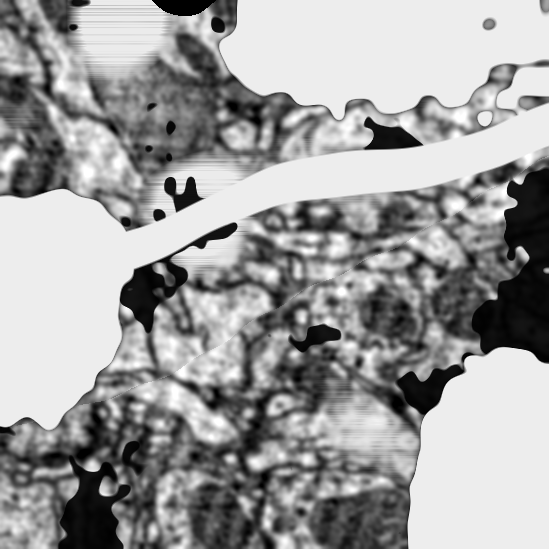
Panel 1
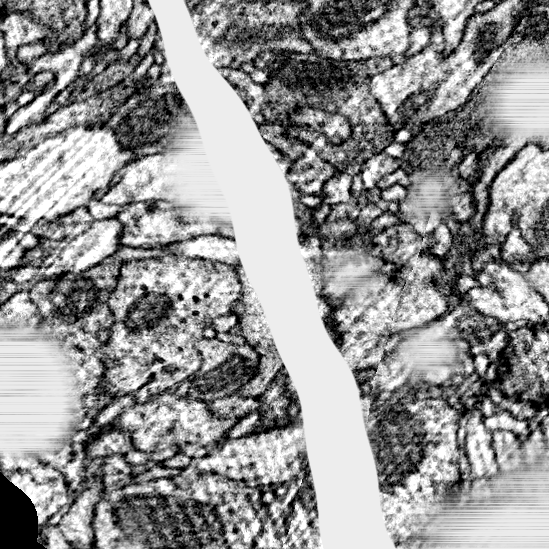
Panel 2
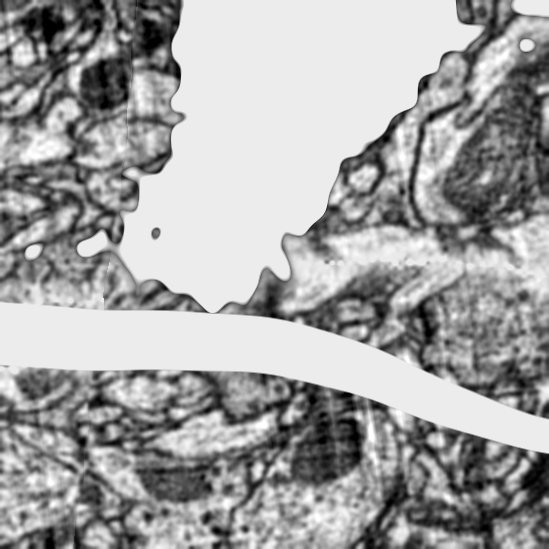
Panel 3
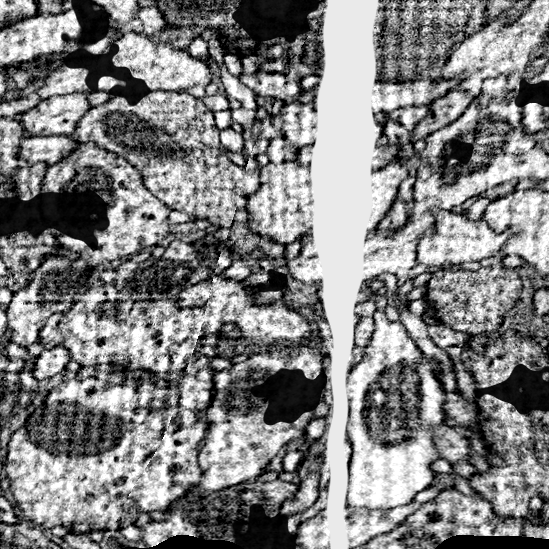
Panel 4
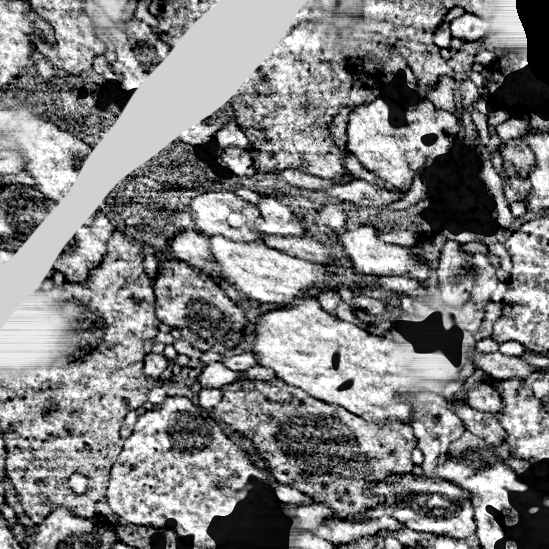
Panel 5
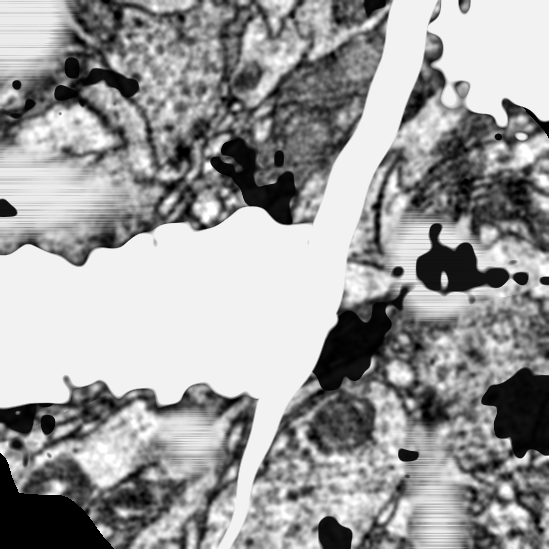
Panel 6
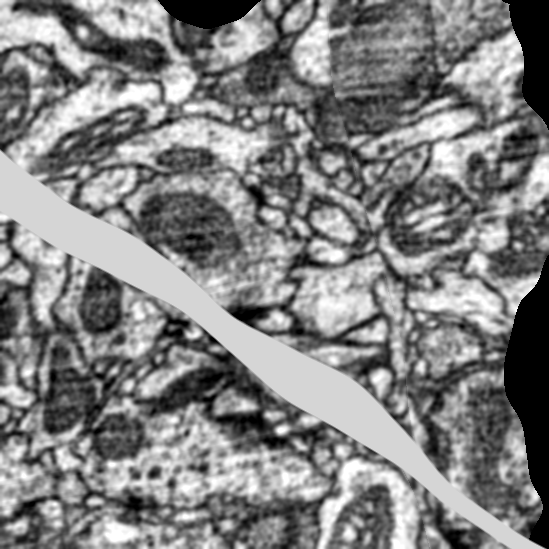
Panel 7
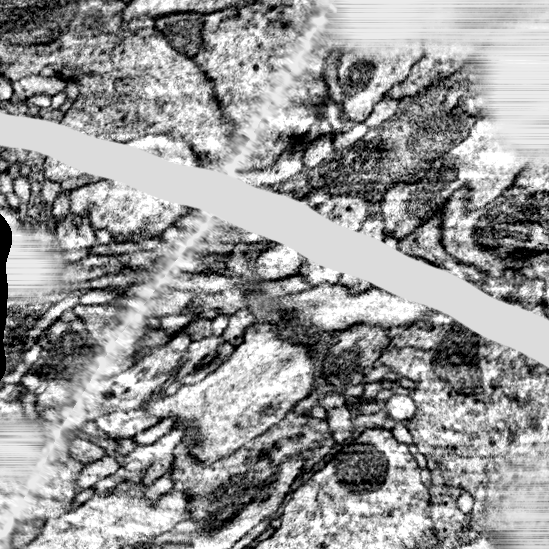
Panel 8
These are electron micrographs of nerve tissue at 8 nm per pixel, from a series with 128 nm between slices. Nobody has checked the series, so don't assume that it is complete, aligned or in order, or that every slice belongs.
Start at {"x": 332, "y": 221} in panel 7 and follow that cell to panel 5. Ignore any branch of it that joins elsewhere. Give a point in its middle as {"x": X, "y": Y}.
{"x": 221, "y": 212}

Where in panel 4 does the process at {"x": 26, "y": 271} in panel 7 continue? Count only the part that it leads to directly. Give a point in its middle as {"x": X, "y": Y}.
{"x": 43, "y": 149}

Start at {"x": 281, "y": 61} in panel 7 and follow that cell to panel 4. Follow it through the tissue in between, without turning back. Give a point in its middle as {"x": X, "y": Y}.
{"x": 219, "y": 2}

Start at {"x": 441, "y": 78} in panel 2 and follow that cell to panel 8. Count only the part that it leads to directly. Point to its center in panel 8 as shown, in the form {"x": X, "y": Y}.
{"x": 367, "y": 75}

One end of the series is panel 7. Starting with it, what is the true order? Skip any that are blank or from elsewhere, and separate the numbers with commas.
7, 4, 1, 2, 3, 6, 8, 5

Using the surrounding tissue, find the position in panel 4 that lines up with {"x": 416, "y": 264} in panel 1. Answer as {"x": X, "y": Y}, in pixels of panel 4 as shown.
{"x": 44, "y": 155}

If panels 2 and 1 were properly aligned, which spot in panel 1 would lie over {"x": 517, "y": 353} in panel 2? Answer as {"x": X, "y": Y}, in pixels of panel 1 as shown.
{"x": 102, "y": 419}

